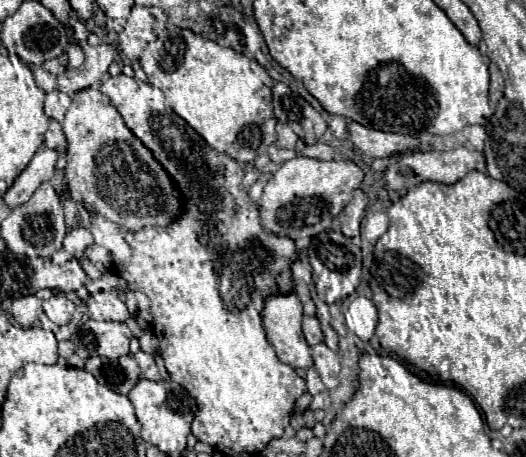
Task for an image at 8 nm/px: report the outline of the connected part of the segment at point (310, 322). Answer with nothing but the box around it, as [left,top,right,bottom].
[302,316,324,346]

